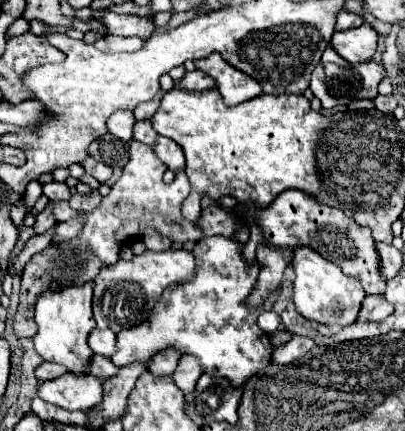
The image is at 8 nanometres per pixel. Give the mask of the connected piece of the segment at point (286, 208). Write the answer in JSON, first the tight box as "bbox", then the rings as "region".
{"bbox":[196,190,386,294],"region":[[[284,190],[270,206],[258,208],[258,206],[240,206],[234,210],[226,210],[220,206],[208,206],[202,210],[200,220],[196,224],[204,230],[206,236],[228,236],[232,238],[236,230],[246,226],[250,222],[256,222],[258,228],[262,230],[264,238],[268,244],[278,246],[278,248],[300,248],[300,246],[310,246],[324,258],[332,260],[342,268],[344,274],[358,278],[366,290],[366,294],[382,294],[386,288],[386,280],[380,274],[378,266],[378,254],[376,254],[376,244],[372,240],[372,234],[368,228],[358,226],[354,220],[346,218],[342,210],[322,206],[318,204],[312,196],[300,192],[300,190]]]}

